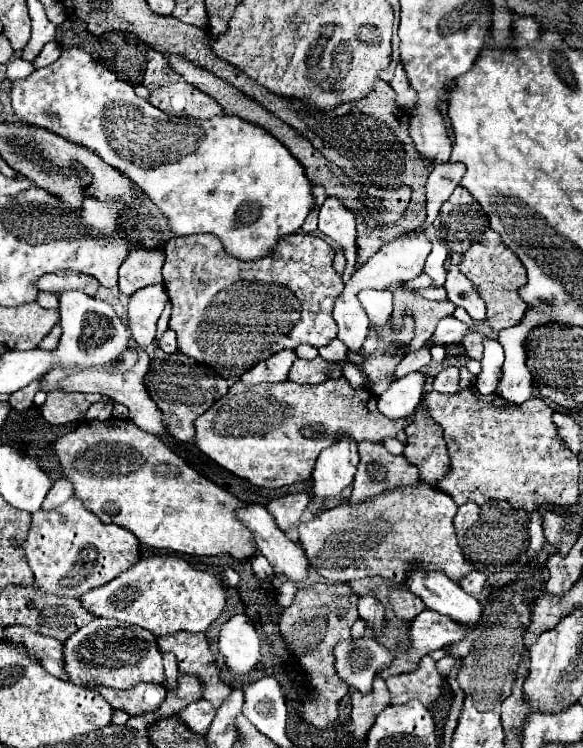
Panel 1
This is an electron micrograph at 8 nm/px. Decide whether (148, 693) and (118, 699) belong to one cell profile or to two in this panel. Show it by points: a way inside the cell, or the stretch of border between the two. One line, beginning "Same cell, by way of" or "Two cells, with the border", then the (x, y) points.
Same cell, by way of (145, 705)

